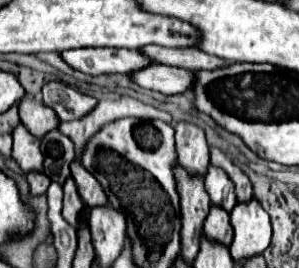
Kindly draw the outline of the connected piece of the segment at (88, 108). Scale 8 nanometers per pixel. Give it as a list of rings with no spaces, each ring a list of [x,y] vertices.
[[[51,81],[43,87],[43,103],[55,109],[59,121],[73,121],[91,113],[97,105],[97,99],[79,93],[61,81]]]

